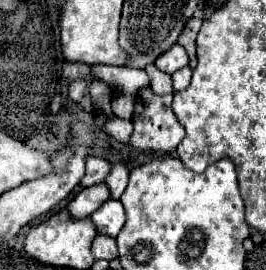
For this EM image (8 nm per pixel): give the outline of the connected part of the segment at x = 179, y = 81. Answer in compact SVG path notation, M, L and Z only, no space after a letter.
M185 66L173 74L173 90L185 90L191 82L191 68Z

